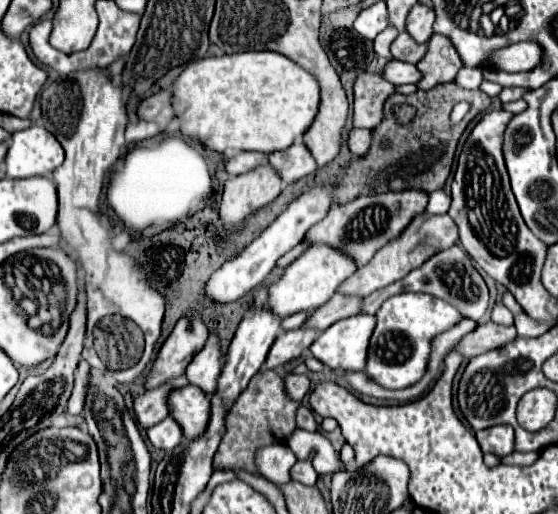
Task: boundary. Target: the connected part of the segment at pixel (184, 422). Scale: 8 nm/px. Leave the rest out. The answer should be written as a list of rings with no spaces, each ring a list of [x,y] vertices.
[[[192,384],[170,392],[170,416],[182,426],[184,438],[192,440],[206,430],[210,418],[210,398]]]

